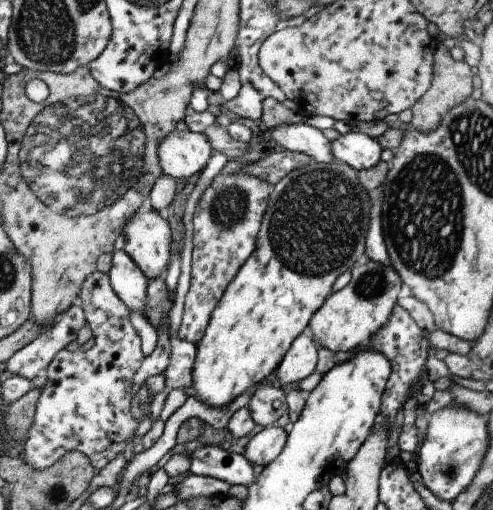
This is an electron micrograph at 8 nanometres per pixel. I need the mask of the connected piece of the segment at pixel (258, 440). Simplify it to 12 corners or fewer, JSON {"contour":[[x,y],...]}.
{"contour":[[269,425],[248,442],[243,456],[262,468],[280,454],[284,428]]}

